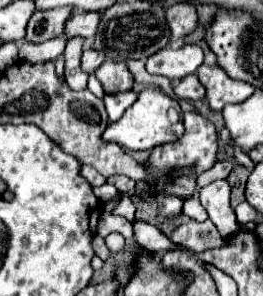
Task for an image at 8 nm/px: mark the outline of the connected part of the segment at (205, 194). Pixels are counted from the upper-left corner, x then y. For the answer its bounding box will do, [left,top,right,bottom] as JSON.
[200,181,240,239]

